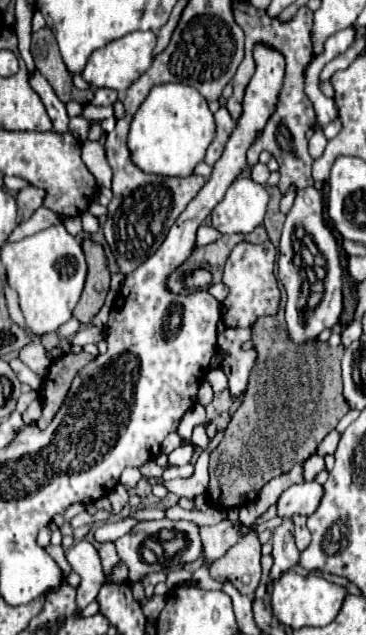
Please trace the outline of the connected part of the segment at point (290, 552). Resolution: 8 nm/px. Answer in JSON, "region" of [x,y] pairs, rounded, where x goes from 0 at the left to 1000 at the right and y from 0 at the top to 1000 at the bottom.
{"region":[[[773,817],[773,824],[746,833],[746,846],[740,846],[740,855],[746,855],[746,896],[740,896],[740,906],[735,912],[740,915],[757,915],[768,909],[768,902],[779,902],[784,896],[795,896],[801,890],[817,887],[817,865],[801,852],[801,820],[795,817]]]}

